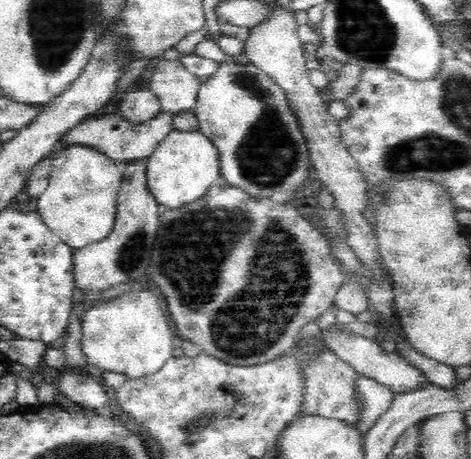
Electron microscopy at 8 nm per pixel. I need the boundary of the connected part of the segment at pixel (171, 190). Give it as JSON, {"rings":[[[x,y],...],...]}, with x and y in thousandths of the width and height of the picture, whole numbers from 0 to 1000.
{"rings":[[[369,283],[335,320],[321,342],[312,344],[310,392],[318,418],[327,425],[335,447],[346,447],[359,458],[376,458],[423,438],[435,429],[444,410],[463,397],[467,388],[465,331],[448,305],[425,288],[389,288]]]}

